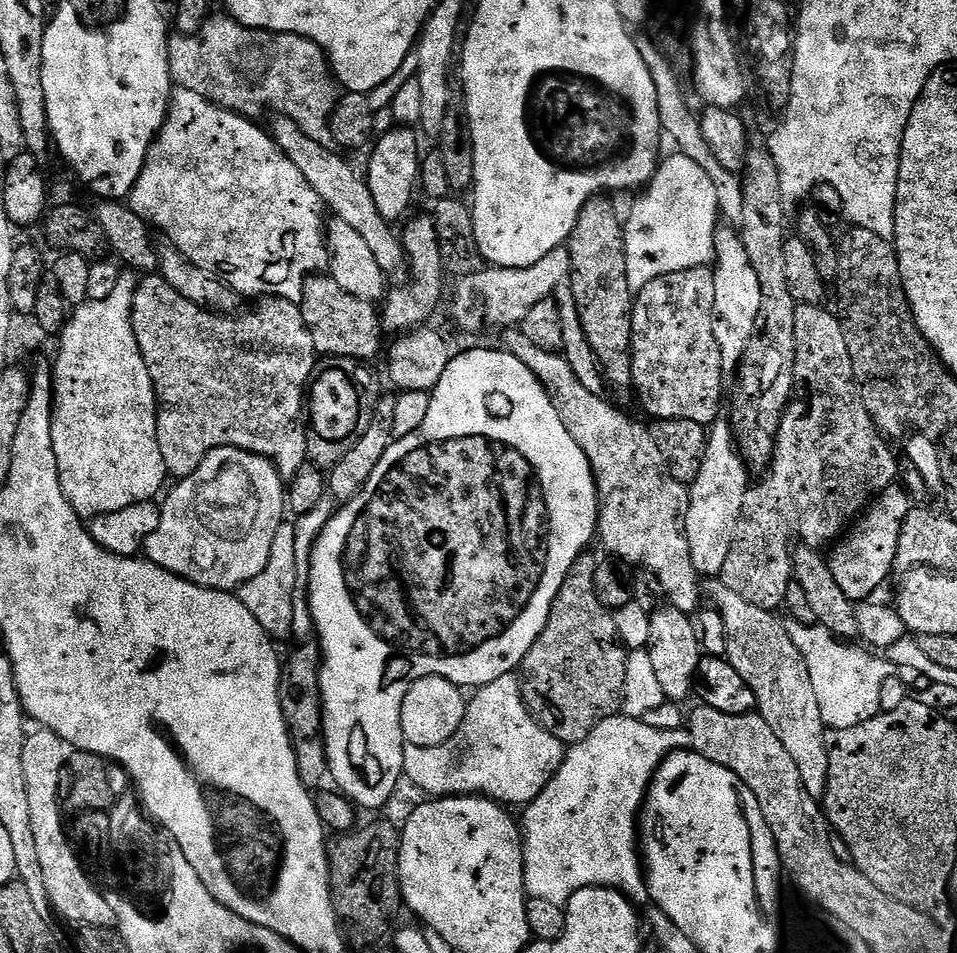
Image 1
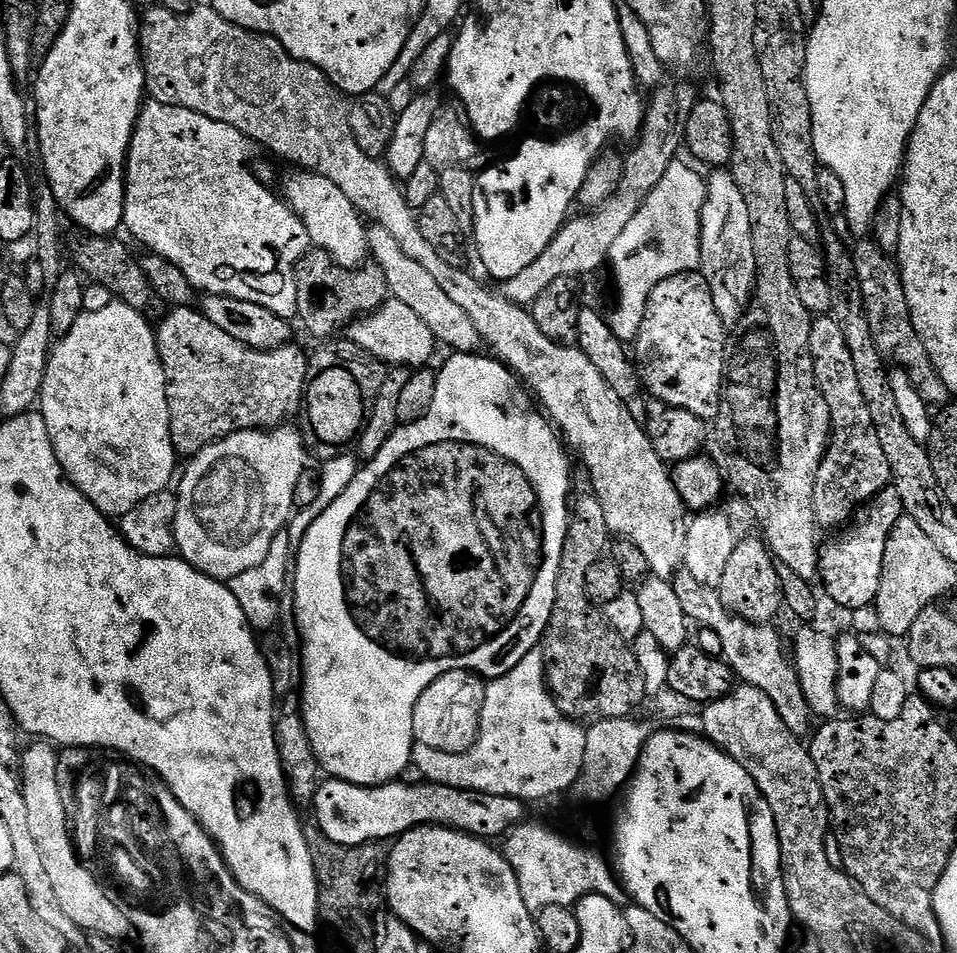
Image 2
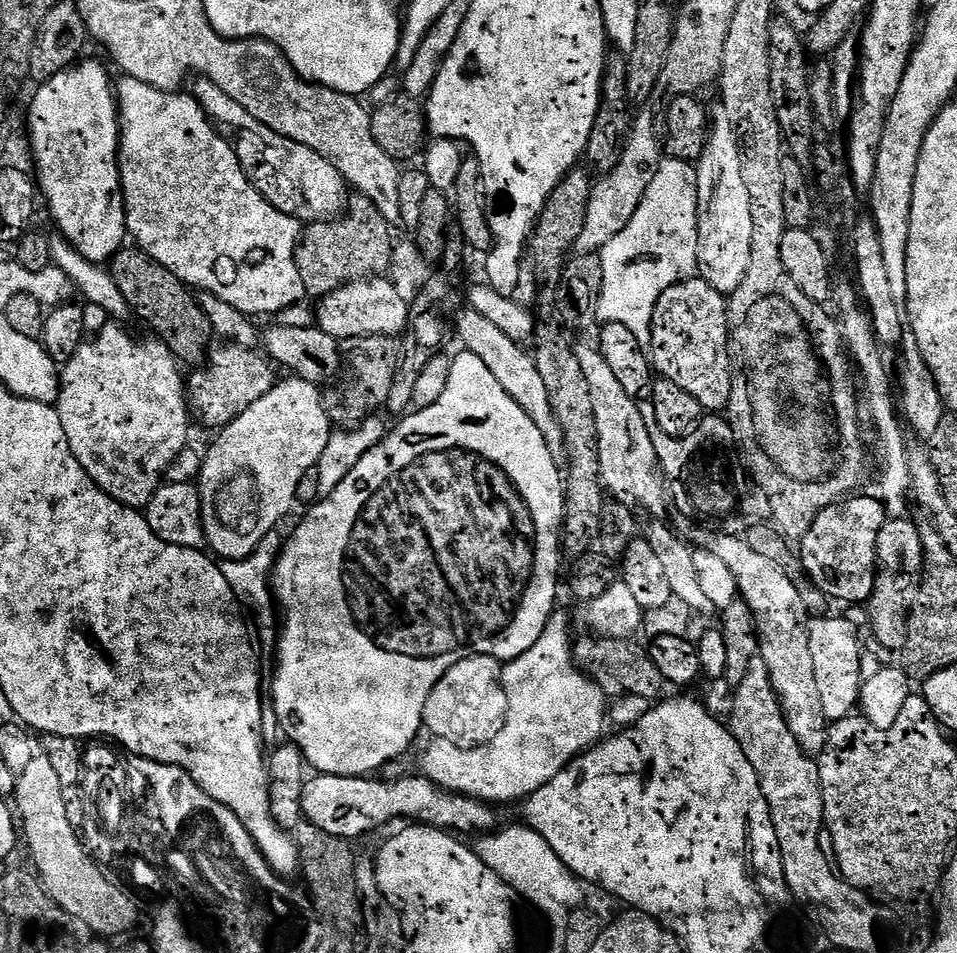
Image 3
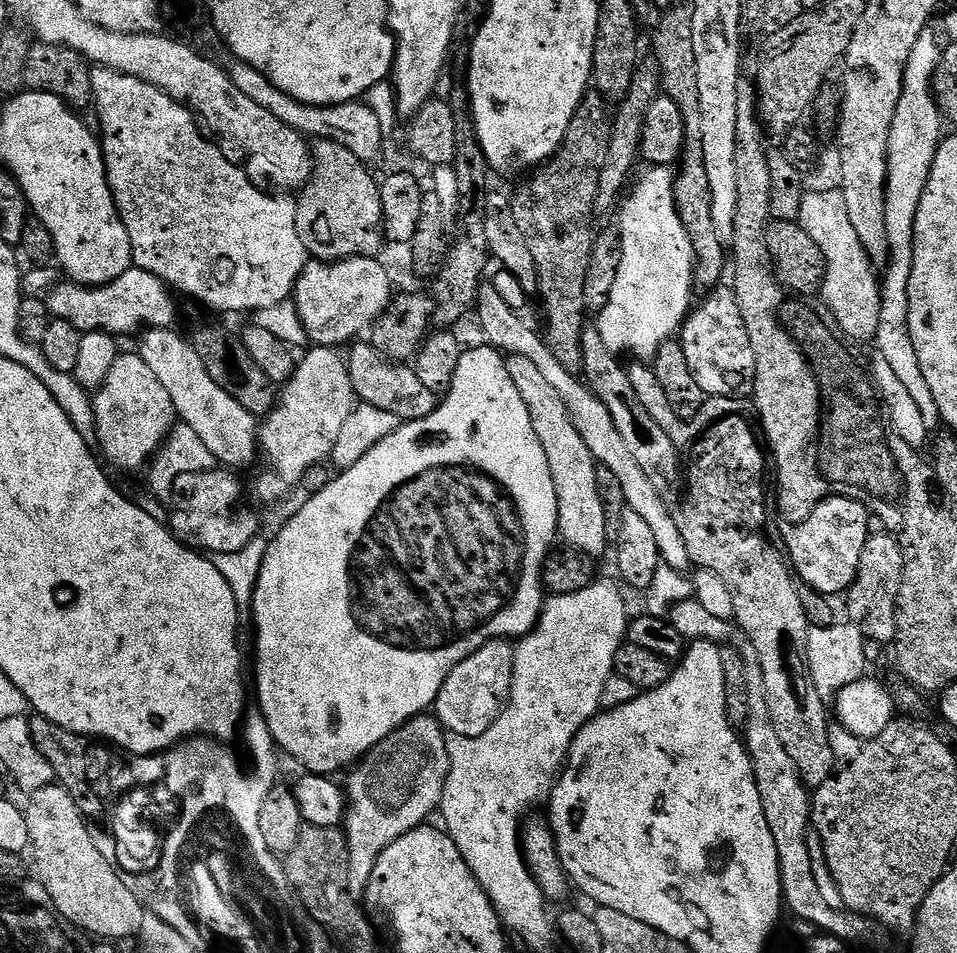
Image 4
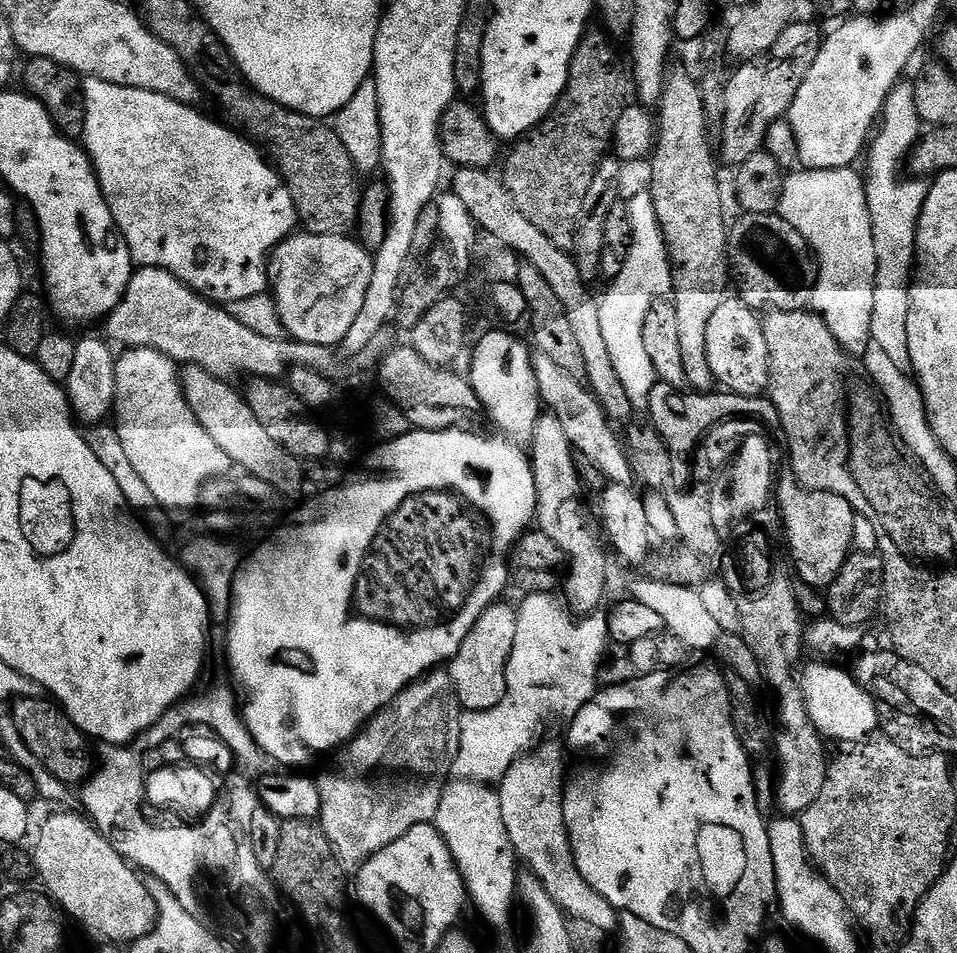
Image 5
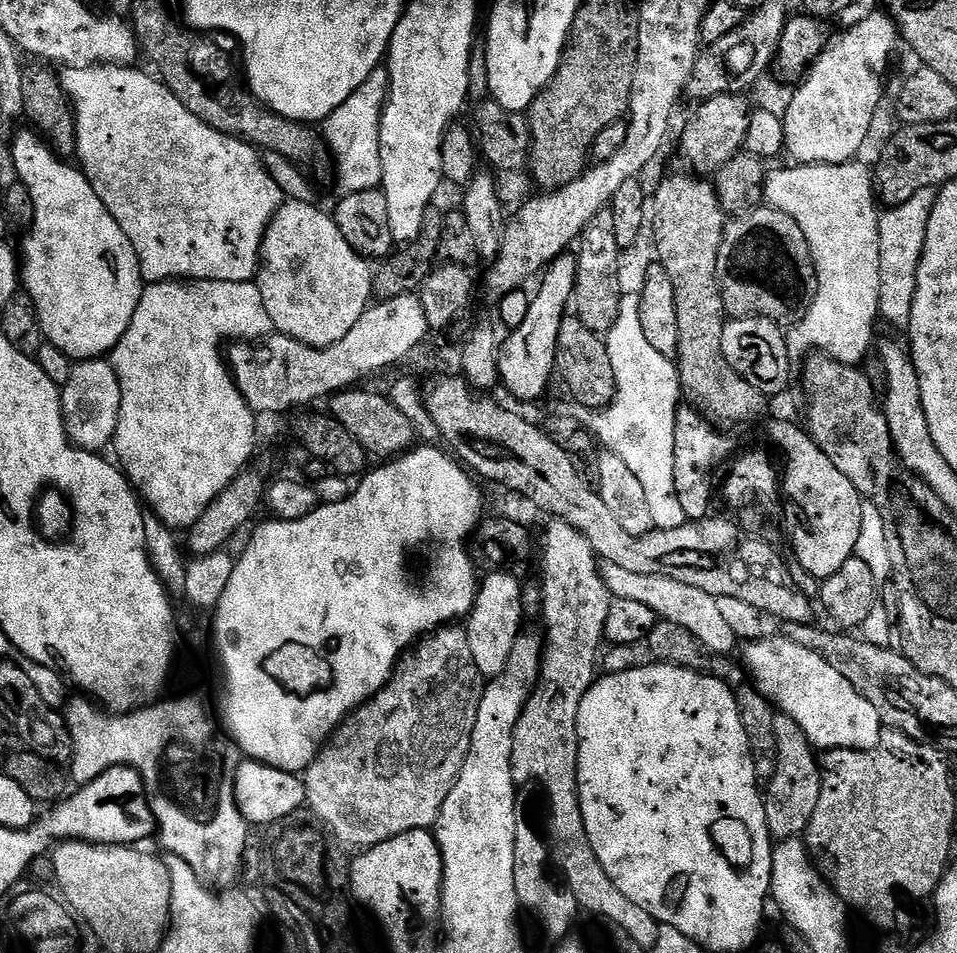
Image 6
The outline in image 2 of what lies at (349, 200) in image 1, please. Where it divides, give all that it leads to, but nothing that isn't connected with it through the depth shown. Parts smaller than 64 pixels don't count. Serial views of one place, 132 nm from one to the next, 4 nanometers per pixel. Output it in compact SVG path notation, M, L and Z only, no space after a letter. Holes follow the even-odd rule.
M372 224L368 228L368 251L371 259L386 274L391 299L410 306L410 310L414 310L414 314L418 314L418 318L422 318L422 322L430 326L430 330L441 345L449 344L452 347L451 351L456 354L476 354L481 351L482 339L478 326L470 322L466 310L462 310L448 297L446 290L438 286L438 281L421 264L414 262L414 258L408 257L402 251L402 246L394 242L394 237L389 231L378 224Z

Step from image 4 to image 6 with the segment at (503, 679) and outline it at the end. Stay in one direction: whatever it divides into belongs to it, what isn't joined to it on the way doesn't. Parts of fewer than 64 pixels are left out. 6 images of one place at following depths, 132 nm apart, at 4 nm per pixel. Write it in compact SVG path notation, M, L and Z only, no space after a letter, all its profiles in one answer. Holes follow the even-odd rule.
M509 572L487 573L479 583L475 606L466 620L466 631L470 642L470 654L474 654L474 666L485 676L497 676L514 650L514 642L520 636L526 607L523 602L523 585L519 577Z

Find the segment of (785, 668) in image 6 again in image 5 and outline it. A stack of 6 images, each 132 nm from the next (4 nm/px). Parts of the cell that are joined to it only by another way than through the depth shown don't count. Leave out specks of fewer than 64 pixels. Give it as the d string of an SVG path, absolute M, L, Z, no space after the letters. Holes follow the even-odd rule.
M832 662L820 663L824 664L810 665L804 674L802 672L799 681L808 714L820 735L829 741L844 740L840 742L863 742L869 739L875 733L872 731L881 727L878 702L856 681L851 671L843 672L835 668Z

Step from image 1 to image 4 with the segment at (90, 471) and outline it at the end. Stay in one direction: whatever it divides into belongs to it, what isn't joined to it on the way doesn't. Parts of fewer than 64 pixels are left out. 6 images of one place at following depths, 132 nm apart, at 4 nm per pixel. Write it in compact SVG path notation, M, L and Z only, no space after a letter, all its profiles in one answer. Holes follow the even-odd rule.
M138 354L117 355L106 378L95 389L91 402L96 423L94 440L100 443L99 451L102 456L104 451L105 461L108 459L124 472L136 472L140 467L143 469L159 452L177 419L165 387Z

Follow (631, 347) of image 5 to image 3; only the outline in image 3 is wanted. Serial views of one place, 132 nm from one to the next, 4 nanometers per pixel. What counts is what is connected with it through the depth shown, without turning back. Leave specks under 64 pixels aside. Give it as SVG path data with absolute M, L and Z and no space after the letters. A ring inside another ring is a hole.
M665 158L650 190L642 198L630 226L599 253L602 290L598 317L604 324L622 323L643 346L652 343L652 319L658 298L679 280L691 280L698 272L698 178L689 161Z

